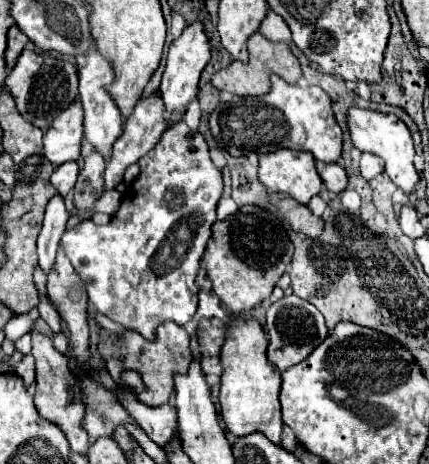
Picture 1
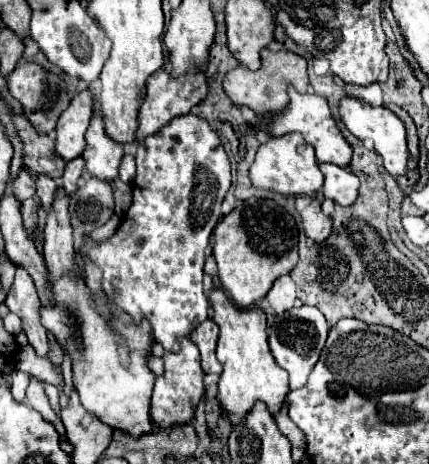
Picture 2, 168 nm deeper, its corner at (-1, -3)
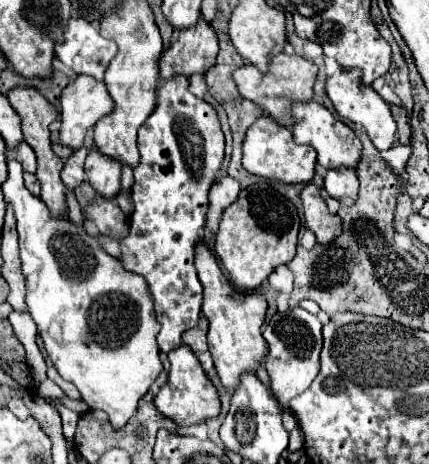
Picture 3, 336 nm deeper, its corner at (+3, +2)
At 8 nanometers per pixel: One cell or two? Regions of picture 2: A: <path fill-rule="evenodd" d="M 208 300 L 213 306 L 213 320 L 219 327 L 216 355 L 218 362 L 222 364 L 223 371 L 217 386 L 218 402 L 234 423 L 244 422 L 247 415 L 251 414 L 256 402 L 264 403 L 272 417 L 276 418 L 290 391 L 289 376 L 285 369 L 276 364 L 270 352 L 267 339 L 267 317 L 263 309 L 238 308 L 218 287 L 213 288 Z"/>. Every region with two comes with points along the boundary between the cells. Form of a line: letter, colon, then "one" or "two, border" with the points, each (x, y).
A: one

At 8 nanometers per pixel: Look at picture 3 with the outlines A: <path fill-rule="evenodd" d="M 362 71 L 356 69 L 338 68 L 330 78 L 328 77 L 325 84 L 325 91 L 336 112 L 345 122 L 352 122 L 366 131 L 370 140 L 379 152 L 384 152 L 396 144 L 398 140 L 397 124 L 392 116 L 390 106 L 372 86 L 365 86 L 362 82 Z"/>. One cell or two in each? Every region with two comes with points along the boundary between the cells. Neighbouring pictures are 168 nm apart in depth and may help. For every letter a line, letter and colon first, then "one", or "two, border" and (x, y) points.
A: one

